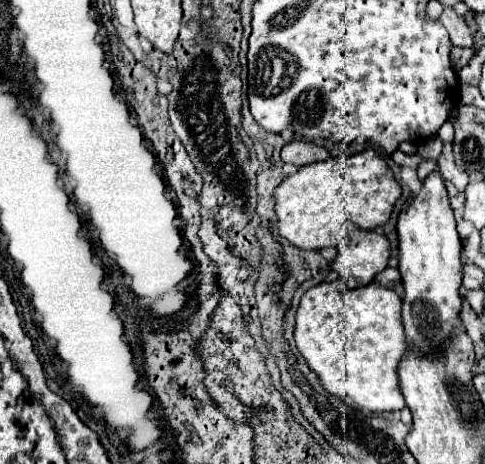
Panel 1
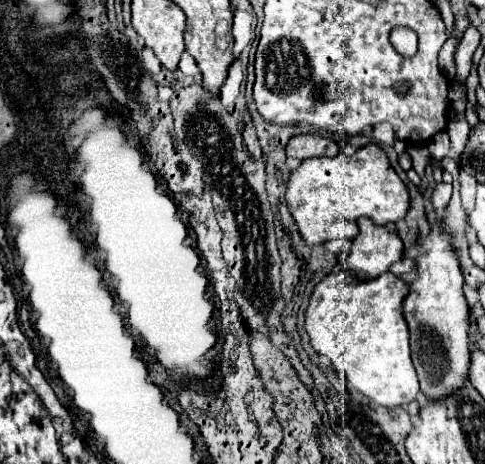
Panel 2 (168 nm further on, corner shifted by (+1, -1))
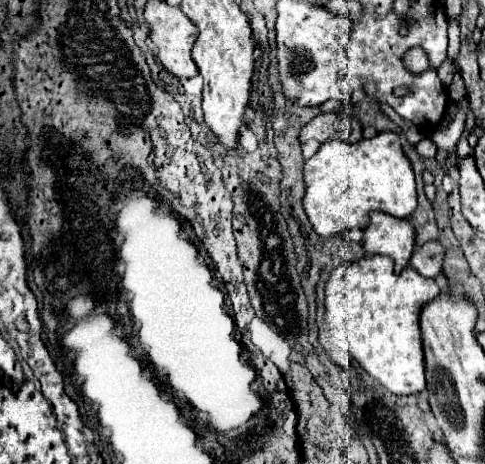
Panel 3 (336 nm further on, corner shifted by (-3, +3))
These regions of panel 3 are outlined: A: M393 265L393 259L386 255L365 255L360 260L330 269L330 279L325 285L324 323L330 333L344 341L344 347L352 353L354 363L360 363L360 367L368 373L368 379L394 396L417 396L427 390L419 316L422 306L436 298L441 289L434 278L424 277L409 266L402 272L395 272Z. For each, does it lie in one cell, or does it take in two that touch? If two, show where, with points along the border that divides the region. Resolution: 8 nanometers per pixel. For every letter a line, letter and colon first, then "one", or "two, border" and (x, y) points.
A: one

